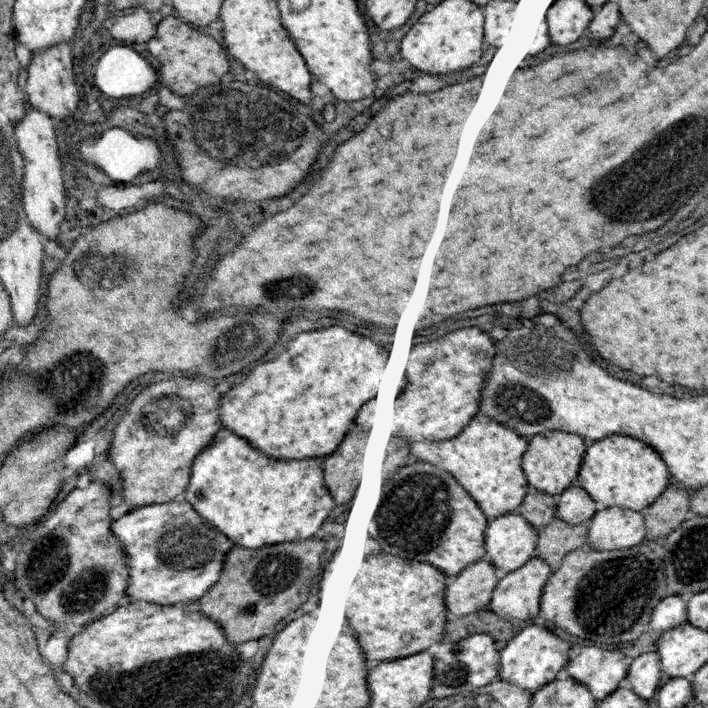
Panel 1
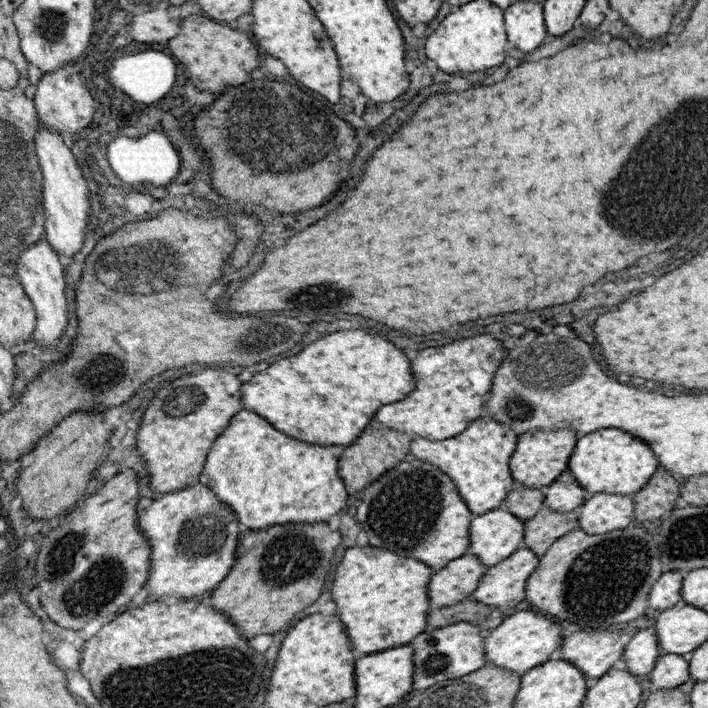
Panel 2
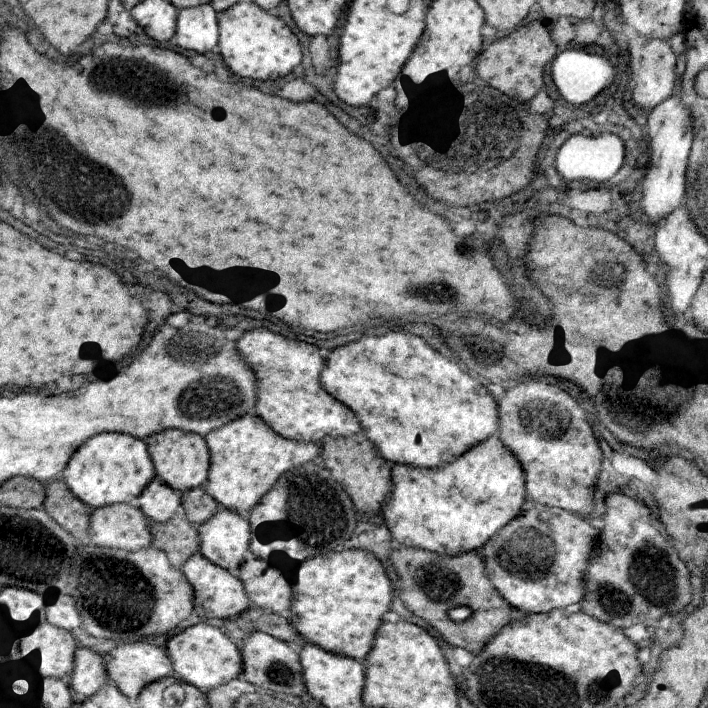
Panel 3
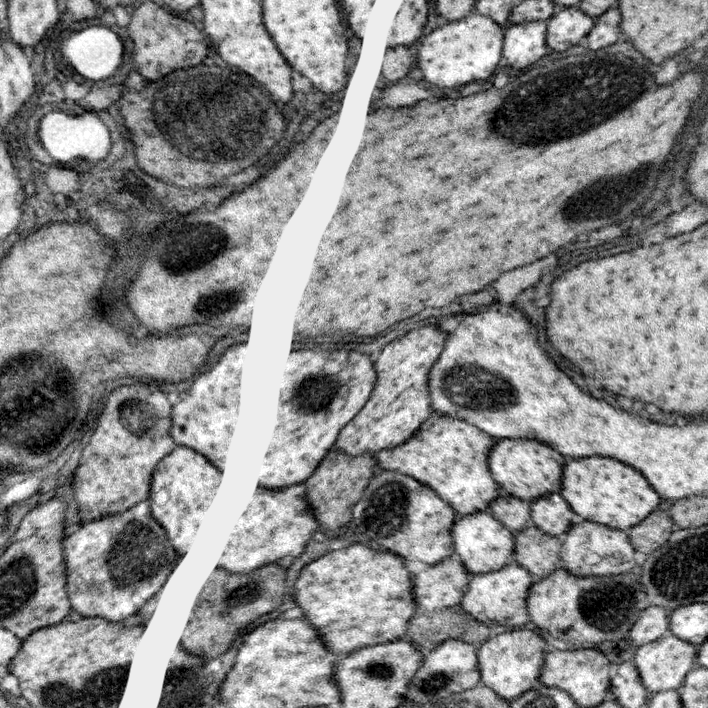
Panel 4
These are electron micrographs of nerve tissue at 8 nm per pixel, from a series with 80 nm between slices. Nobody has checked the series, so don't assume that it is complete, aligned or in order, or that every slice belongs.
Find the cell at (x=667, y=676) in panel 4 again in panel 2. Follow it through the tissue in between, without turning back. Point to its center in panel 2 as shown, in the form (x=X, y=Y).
(x=679, y=629)

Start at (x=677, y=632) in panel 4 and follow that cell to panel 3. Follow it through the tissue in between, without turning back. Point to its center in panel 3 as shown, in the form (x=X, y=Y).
(x=25, y=610)

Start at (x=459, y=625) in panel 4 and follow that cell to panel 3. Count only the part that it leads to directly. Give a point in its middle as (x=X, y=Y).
(x=254, y=619)

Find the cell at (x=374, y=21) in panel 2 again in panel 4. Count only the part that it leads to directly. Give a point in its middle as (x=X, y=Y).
(x=300, y=12)

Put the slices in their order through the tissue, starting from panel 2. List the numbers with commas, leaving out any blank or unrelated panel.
2, 1, 3, 4

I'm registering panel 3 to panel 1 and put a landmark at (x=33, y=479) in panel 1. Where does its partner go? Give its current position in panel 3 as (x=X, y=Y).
(x=664, y=483)

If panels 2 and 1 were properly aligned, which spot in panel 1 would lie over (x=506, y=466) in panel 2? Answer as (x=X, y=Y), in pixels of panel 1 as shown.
(x=527, y=466)

